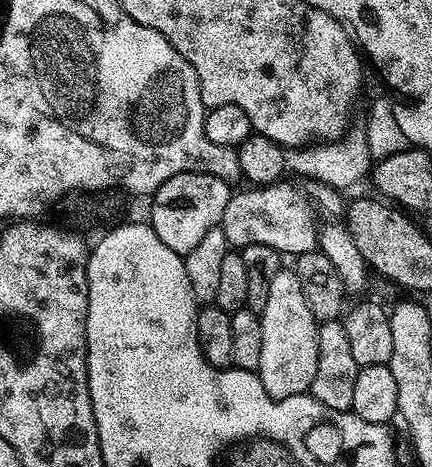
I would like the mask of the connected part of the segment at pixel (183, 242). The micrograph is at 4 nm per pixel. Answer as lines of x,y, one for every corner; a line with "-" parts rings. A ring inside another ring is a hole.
179,173
153,192
149,207
147,222
155,229
159,241
167,245
167,249
175,249
182,257
191,253
195,245
206,233
211,233
213,227
220,224
223,217
223,209
227,209
227,201
231,194
230,184
225,183
219,177
211,177
207,173

